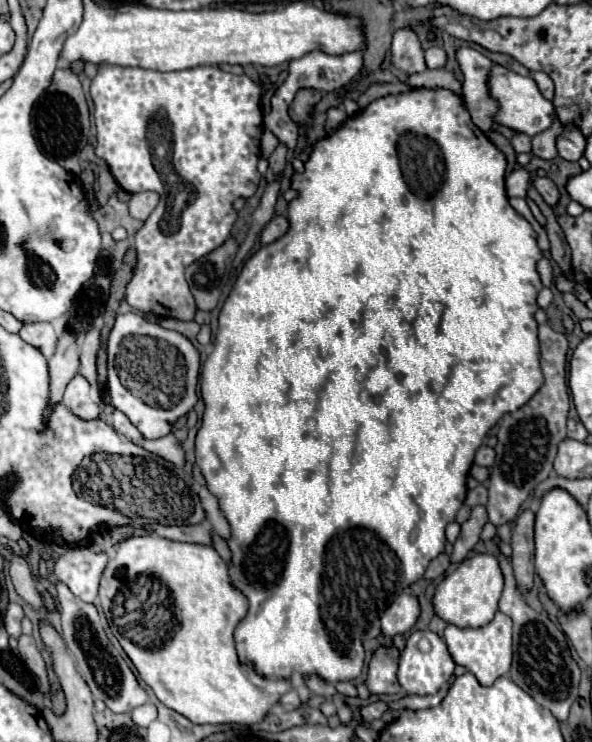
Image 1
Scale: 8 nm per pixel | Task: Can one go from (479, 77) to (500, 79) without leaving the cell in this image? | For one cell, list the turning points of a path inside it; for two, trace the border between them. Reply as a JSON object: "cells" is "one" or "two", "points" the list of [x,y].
{"cells":"two","points":[[494,65],[489,78],[489,90],[491,91],[491,96],[499,103],[499,112],[495,116],[497,124]]}

